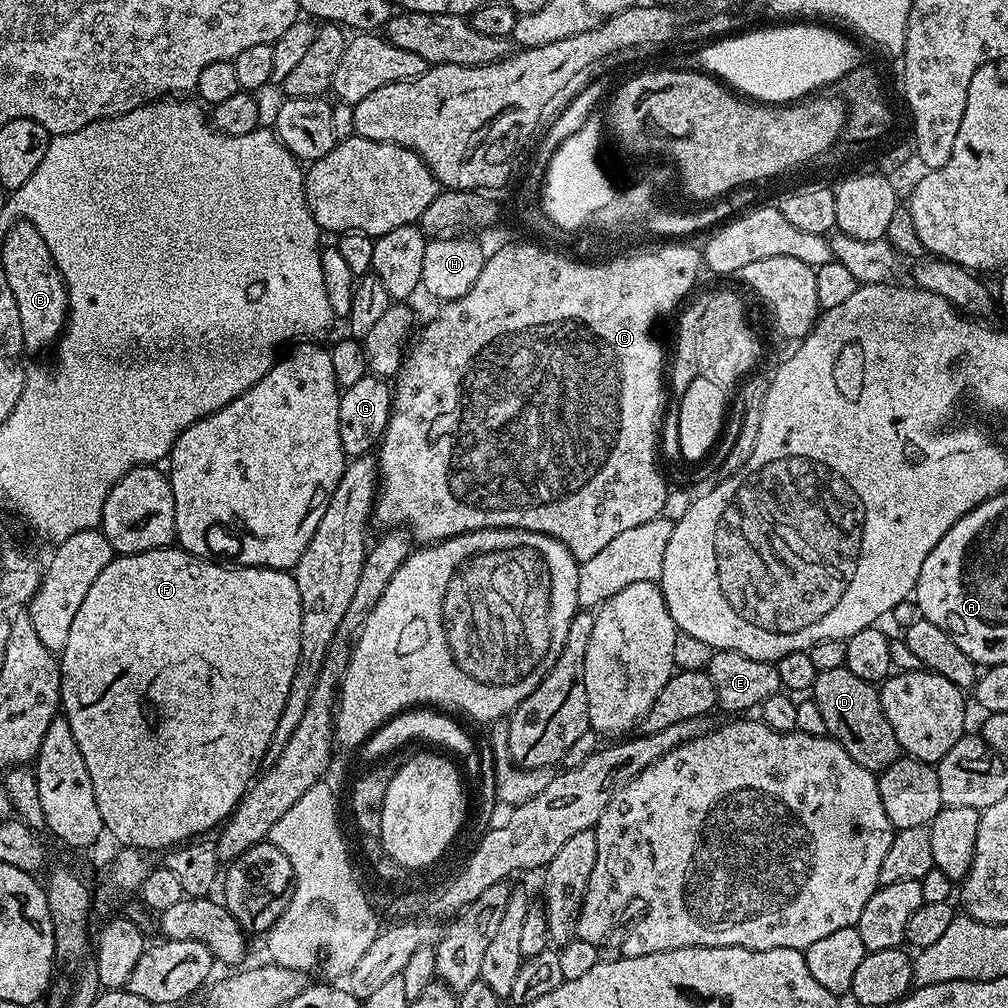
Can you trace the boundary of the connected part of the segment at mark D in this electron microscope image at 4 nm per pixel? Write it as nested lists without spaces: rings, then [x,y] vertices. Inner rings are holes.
[[[848,668],[822,670],[816,673],[816,681],[810,693],[816,699],[816,712],[824,723],[823,731],[836,740],[866,770],[882,773],[886,766],[900,759],[902,749],[898,738],[894,738],[894,726],[886,722],[886,714],[880,705],[880,693],[877,685],[870,680],[850,674]]]

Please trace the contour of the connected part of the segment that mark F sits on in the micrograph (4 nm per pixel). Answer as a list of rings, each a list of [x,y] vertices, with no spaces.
[[[169,546],[150,550],[142,554],[130,554],[129,556],[117,555],[98,574],[94,586],[86,593],[86,598],[82,601],[82,607],[78,609],[78,615],[74,622],[70,622],[70,634],[66,641],[63,652],[59,653],[60,661],[60,703],[62,705],[62,715],[70,722],[70,731],[74,734],[74,742],[78,742],[78,750],[82,750],[82,759],[86,762],[86,770],[90,774],[90,782],[94,782],[94,798],[98,802],[98,814],[102,814],[102,822],[107,835],[113,836],[117,840],[117,845],[129,848],[149,850],[148,848],[160,848],[168,850],[173,846],[179,846],[193,838],[203,837],[213,828],[219,829],[224,821],[231,816],[232,811],[240,805],[240,800],[245,792],[252,786],[252,781],[256,779],[264,764],[264,755],[270,746],[270,738],[274,738],[274,726],[278,726],[278,718],[282,718],[282,706],[286,706],[286,694],[290,694],[290,682],[294,679],[294,670],[298,670],[298,646],[302,638],[302,598],[298,598],[298,582],[291,571],[278,568],[242,568],[239,566],[229,566],[223,562],[213,562],[198,556],[191,556],[179,546]]]

